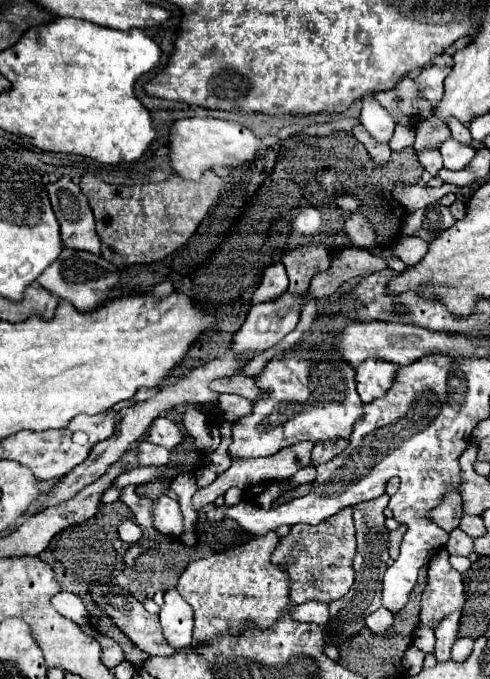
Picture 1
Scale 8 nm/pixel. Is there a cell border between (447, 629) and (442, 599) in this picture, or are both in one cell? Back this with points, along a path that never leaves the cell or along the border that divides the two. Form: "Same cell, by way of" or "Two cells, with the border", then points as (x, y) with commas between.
Two cells, with the border (434, 628), (447, 615), (450, 615), (452, 612), (458, 610), (462, 610)

